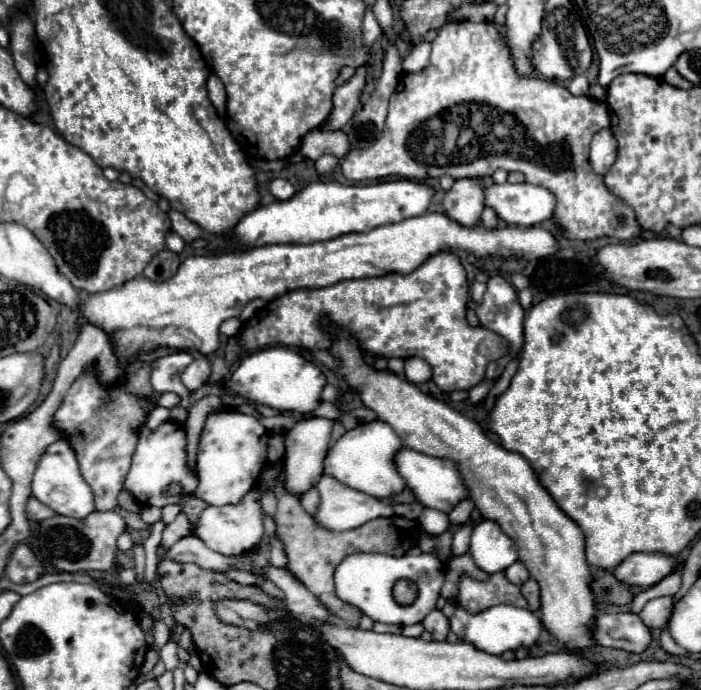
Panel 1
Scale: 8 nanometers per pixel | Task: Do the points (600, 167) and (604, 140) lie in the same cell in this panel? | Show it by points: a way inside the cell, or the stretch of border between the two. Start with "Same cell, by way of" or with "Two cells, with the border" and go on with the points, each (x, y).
Same cell, by way of (601, 154)

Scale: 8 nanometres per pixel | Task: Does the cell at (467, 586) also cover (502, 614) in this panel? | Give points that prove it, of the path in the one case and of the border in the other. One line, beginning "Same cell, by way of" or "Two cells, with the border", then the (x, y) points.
Two cells, with the border (458, 606), (461, 606), (463, 609), (465, 609), (465, 611), (474, 614), (480, 613), (482, 610), (500, 604), (514, 605), (515, 607), (526, 608)

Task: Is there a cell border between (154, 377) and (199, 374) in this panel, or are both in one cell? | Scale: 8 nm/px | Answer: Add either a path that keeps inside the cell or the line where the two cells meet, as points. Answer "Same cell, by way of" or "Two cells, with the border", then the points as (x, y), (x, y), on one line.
Two cells, with the border (190, 392), (181, 383), (180, 376), (181, 373), (185, 370), (185, 367), (189, 366), (196, 359), (196, 355)

